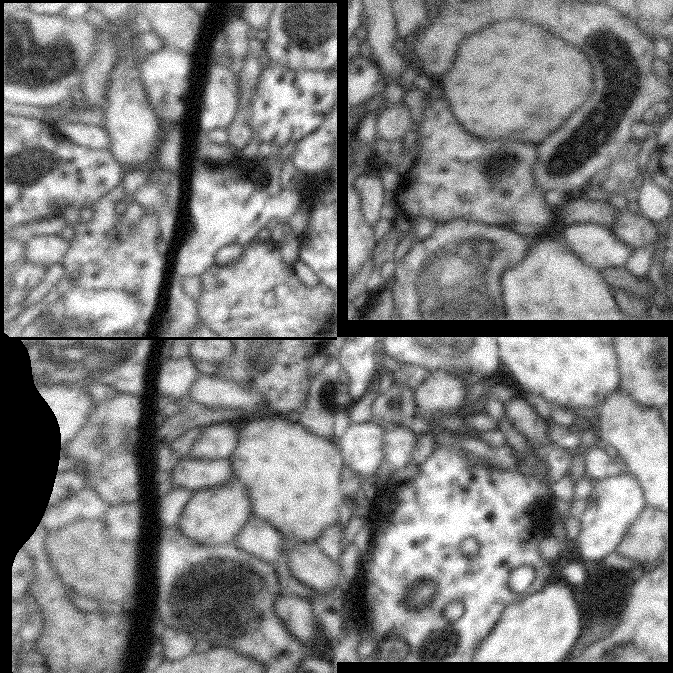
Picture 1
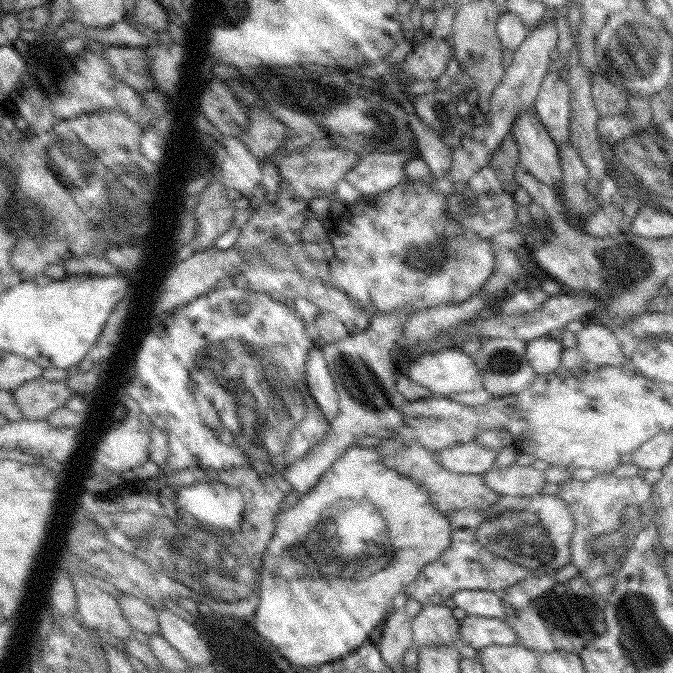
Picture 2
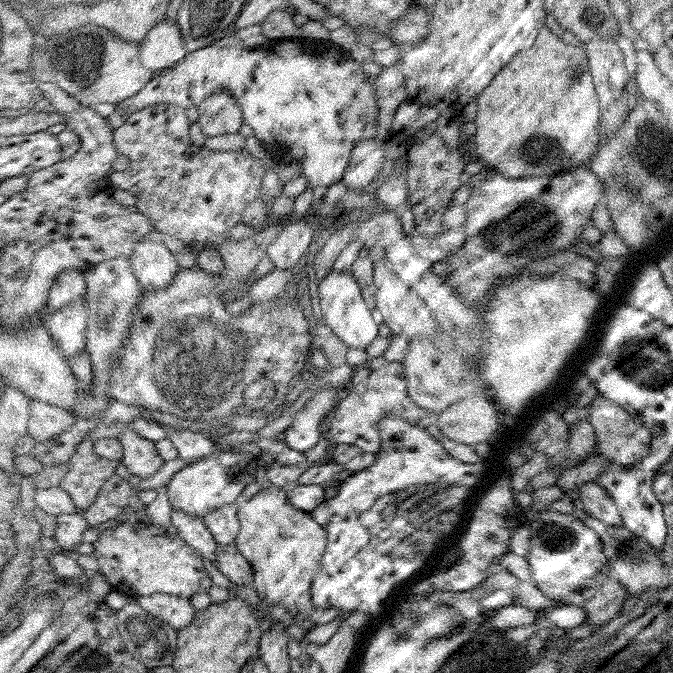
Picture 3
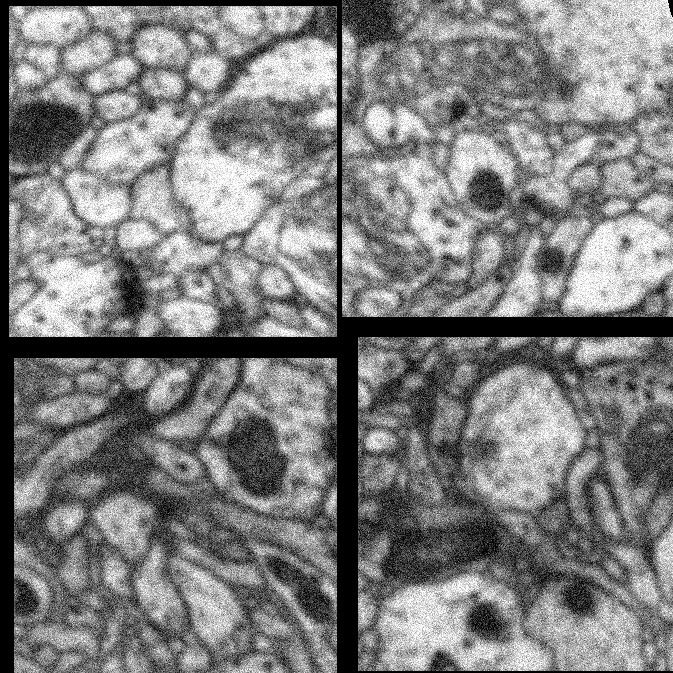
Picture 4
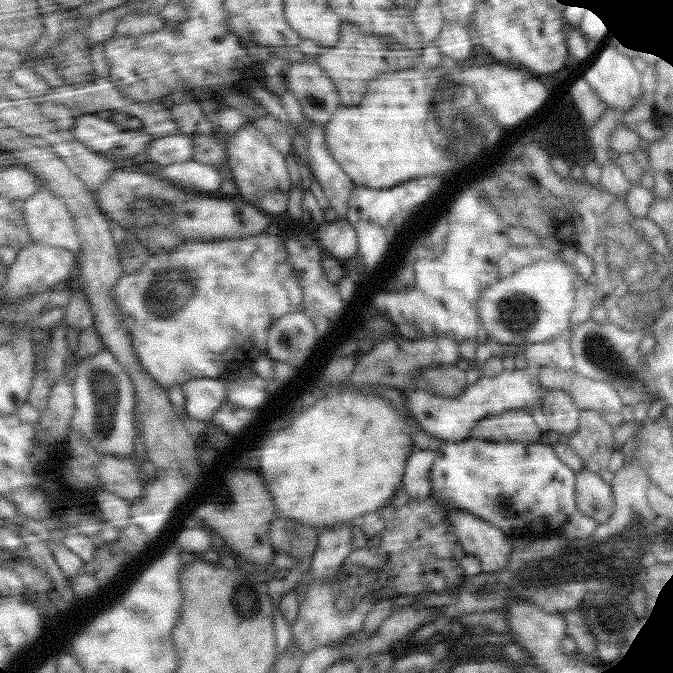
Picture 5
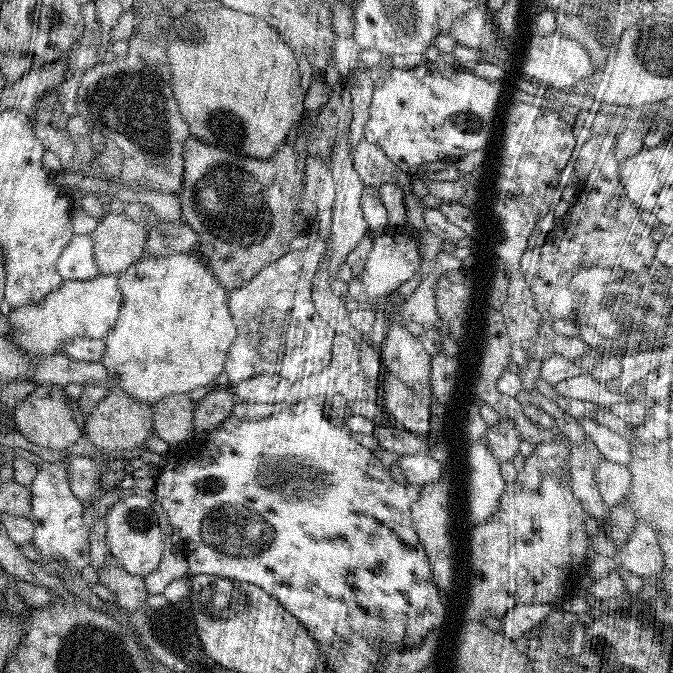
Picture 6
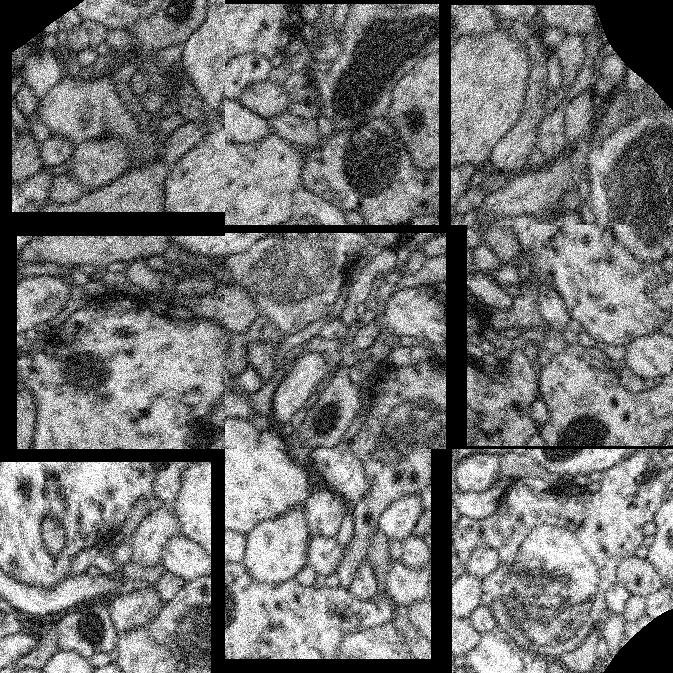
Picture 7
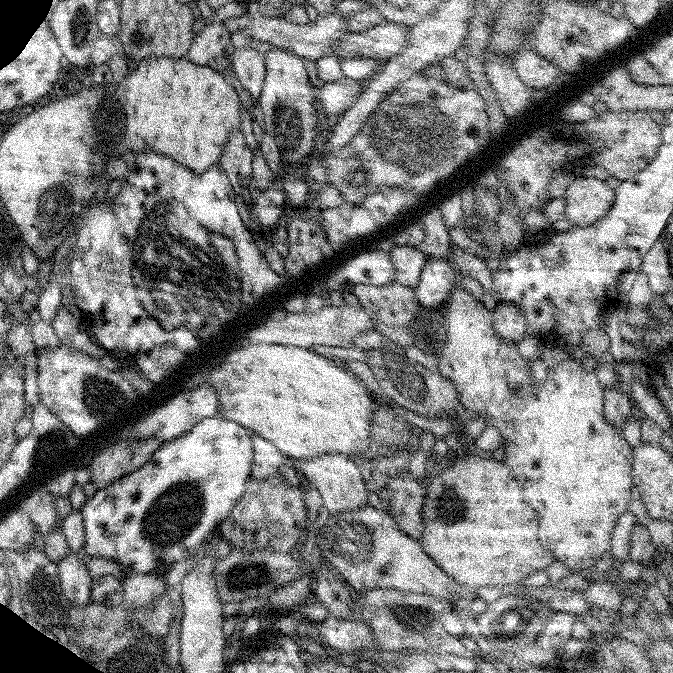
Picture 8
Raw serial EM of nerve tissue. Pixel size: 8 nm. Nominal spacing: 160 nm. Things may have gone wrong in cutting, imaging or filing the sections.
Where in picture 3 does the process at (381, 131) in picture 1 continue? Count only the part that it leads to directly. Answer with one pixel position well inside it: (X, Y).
(366, 158)

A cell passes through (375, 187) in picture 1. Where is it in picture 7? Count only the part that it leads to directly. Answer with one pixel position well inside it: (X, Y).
(488, 291)

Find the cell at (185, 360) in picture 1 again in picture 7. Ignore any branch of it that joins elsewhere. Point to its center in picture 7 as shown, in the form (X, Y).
(400, 518)

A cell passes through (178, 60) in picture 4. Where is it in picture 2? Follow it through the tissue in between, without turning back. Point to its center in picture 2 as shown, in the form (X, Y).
(441, 667)

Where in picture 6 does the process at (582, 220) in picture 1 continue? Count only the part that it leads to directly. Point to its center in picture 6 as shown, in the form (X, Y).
(168, 238)

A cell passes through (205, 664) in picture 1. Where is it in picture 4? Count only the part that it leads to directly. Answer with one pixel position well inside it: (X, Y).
(151, 197)

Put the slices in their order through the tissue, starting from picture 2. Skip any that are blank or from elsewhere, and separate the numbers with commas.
2, 4, 5, 8, 3, 6, 7, 1

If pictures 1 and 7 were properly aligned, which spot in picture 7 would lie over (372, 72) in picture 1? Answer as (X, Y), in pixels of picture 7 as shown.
(535, 210)

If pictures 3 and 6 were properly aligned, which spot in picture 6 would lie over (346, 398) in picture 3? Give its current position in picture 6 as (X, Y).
(382, 356)

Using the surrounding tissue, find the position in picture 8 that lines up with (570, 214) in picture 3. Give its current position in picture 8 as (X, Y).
(390, 487)

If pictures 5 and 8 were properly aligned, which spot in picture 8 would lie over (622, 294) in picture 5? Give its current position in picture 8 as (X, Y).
(10, 411)

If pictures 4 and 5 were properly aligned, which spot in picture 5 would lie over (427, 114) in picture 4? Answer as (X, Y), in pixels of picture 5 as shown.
(532, 222)

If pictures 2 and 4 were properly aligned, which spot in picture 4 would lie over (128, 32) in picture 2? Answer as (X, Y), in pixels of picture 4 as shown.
(642, 563)

